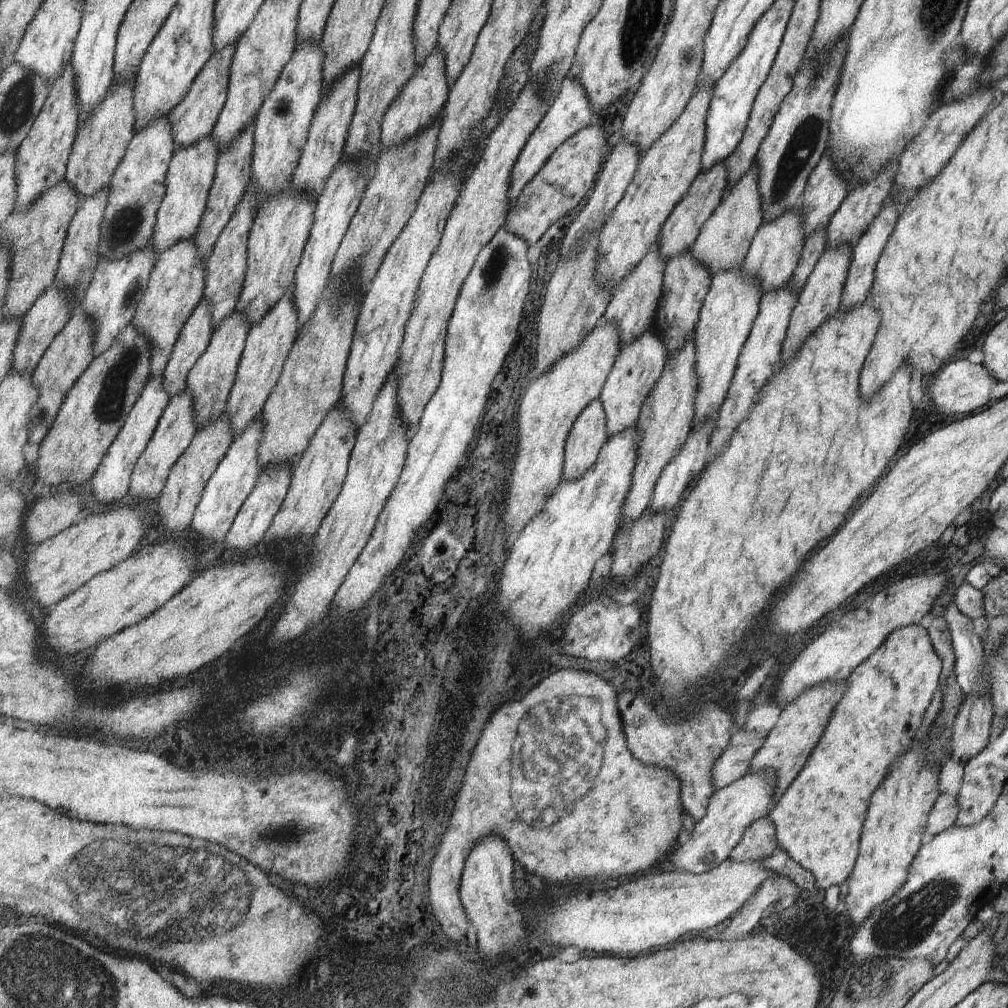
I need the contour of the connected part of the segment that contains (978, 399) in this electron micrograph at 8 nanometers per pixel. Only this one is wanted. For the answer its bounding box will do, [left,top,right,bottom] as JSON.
[925,359,996,414]

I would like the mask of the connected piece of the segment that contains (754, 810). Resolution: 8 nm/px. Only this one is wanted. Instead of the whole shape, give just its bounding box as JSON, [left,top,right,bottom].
[668,771,774,873]

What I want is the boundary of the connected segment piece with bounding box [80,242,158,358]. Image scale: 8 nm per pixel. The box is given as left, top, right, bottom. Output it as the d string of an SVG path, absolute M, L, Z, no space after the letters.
M150 242L145 249L116 261L101 258L91 286L86 290L86 297L80 304L96 327L95 358L111 350L124 330L134 321L137 309L147 293L157 256L155 247Z

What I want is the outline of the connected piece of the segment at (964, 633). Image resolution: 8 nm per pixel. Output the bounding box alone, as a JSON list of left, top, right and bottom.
[941,603,986,695]

